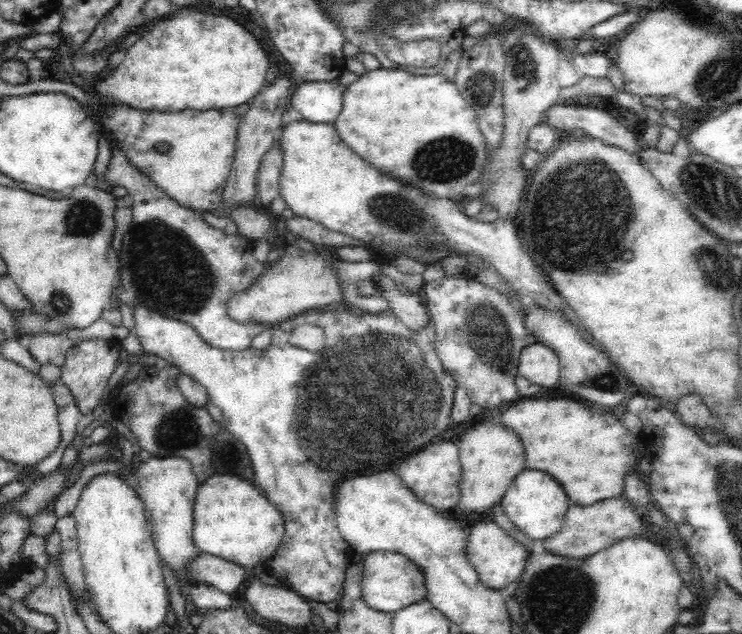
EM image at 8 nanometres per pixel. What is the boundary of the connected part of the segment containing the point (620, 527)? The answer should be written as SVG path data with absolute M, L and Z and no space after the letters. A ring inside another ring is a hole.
M626 498L600 500L590 506L571 503L566 511L562 526L557 533L543 540L546 552L568 556L568 558L586 558L596 554L602 548L612 546L624 538L636 537L642 530L640 512Z

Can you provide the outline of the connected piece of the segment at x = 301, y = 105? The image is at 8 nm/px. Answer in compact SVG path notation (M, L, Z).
M337 79L303 81L291 94L291 106L313 123L334 123L342 110L343 87Z

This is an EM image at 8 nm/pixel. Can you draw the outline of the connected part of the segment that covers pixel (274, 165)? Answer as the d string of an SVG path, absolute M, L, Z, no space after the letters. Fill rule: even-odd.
M280 139L275 140L260 163L256 178L256 194L264 206L270 205L280 195L280 172L282 172L282 149Z

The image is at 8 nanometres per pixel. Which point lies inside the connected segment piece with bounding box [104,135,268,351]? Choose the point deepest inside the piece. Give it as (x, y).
(173, 262)

